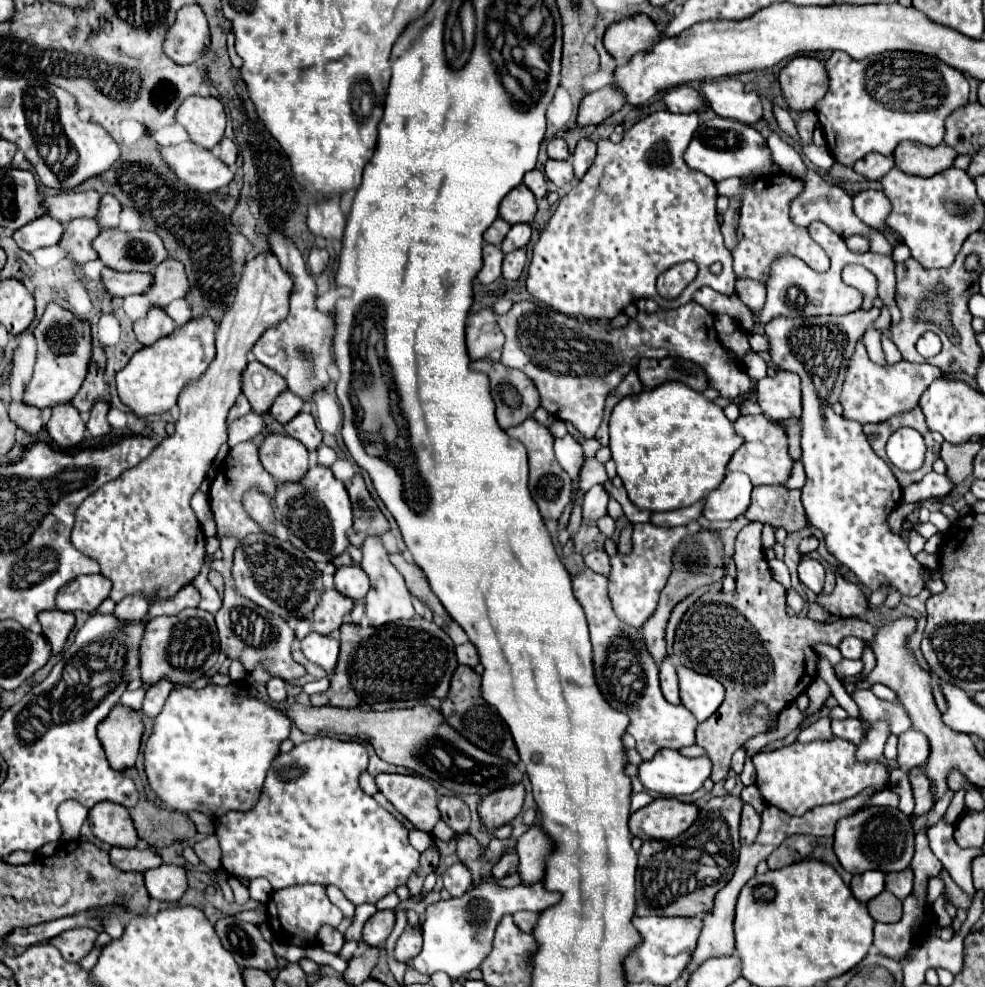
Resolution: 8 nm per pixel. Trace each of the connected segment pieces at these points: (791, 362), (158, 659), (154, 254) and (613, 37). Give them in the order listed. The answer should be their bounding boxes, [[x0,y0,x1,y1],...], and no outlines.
[[766,308,925,596],[140,608,218,684],[92,230,168,272],[604,14,662,62]]

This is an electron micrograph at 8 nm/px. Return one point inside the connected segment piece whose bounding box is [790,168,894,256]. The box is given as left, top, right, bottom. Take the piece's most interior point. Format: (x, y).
(830, 204)

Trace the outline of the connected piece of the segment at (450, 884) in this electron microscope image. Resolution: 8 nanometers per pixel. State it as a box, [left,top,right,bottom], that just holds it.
[444,864,472,898]

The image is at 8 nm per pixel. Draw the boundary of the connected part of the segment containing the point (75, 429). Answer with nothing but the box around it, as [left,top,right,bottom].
[46,404,86,448]

